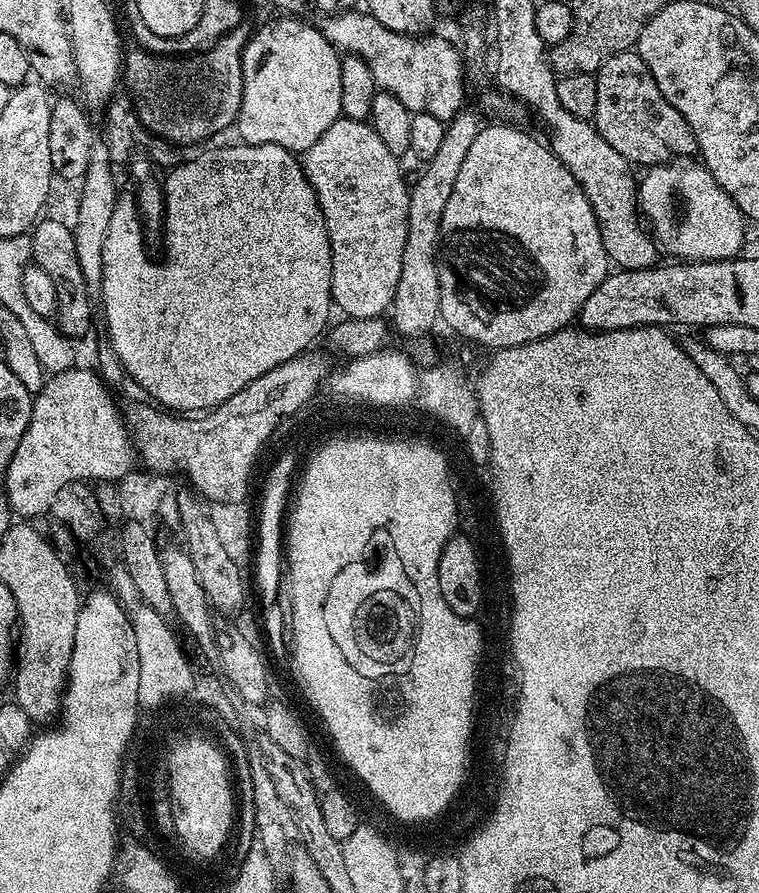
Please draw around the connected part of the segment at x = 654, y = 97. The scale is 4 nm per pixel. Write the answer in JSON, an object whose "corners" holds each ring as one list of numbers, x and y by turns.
{"corners":[[634,50,614,54,614,58,606,58,602,66,595,72,598,86,598,106,594,123,596,132,622,158,626,158,633,166,651,166,679,161,681,158,692,158,697,155,696,139,682,114,662,98,662,90,658,90,658,82,646,70,646,62]]}

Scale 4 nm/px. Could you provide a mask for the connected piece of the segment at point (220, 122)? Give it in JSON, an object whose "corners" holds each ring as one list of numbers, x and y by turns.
{"corners":[[242,22,226,38,222,38,210,50,193,52,190,56,158,56,145,48,132,46,122,56,122,84,128,87,127,99,139,127,161,136,176,146,203,145,203,140,216,136,219,132,231,129,242,106,244,89,244,48,250,39,250,28]]}

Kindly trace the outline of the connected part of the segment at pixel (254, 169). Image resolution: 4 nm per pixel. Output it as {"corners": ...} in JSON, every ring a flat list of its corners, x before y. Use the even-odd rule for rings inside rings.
{"corners":[[235,142,229,148,212,148,209,152,200,150,197,157,193,160,185,160,178,163,176,169,167,177,163,177,162,183,165,196,165,220,163,231,162,253,164,252,164,261,159,264,156,260,151,260,149,249,145,247,143,242,143,234,140,229,139,216,136,213,136,197,135,195,124,194,117,195,116,205,114,206,114,214,110,218,110,230,106,230,106,246,102,246,102,282,100,283,99,301,104,302,104,318,108,326,108,338,110,346,114,350,117,358,122,362,124,371,129,381,133,380,142,391,148,396,153,396,155,403,161,409,171,410,176,414,203,414,211,409,217,408,222,402,226,402,230,398,234,398,234,394,238,394,238,390,242,390,242,386,250,386,250,382,254,382,254,378,262,378,262,374,266,374,270,370,274,370,274,366,282,366,282,362,286,362,290,358,299,356,300,353,309,351,313,347,312,344,316,339,321,339,322,333,329,327,330,319,328,315,334,312,332,302,332,251,330,250,330,238,326,230,326,222,322,218,322,210,318,206,318,198,314,194,314,190,310,186,310,182,306,178,301,161,297,159,293,153,288,152,282,146,274,146,273,144,246,144,243,142]]}

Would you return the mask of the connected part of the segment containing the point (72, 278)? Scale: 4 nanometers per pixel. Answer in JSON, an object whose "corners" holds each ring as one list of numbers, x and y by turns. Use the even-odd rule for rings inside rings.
{"corners":[[41,219,31,229,32,257,35,267,50,274,54,282,58,305,58,328,69,338,84,336,92,328,92,304,88,295,86,278,82,278,82,266,78,266,78,250,74,250,74,234,71,227,60,220]]}

